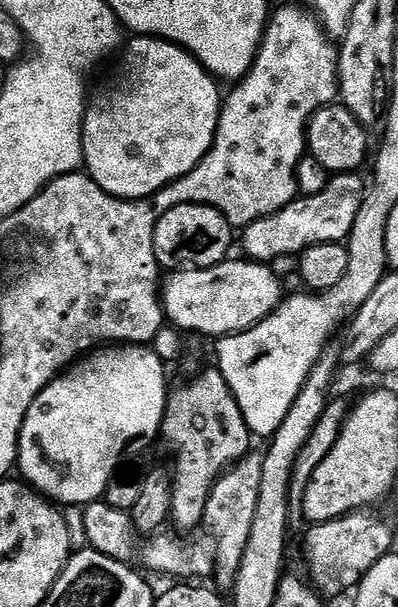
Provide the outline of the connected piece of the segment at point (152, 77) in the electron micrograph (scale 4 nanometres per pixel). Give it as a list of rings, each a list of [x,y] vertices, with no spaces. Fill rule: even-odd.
[[[132,37],[126,47],[127,43],[116,76],[93,99],[91,96],[87,100],[82,124],[83,166],[108,195],[118,199],[146,199],[166,184],[189,175],[203,161],[216,139],[222,91],[220,95],[217,80],[208,74],[196,56],[176,43],[155,37]]]

